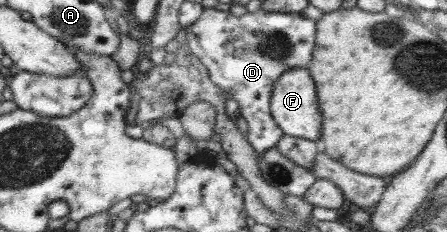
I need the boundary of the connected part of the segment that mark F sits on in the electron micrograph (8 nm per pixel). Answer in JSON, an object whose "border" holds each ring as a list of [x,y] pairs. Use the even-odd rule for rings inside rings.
{"border":[[[292,68],[285,71],[273,87],[270,109],[271,116],[284,134],[304,138],[319,143],[323,118],[315,94],[315,81],[308,69]]]}

